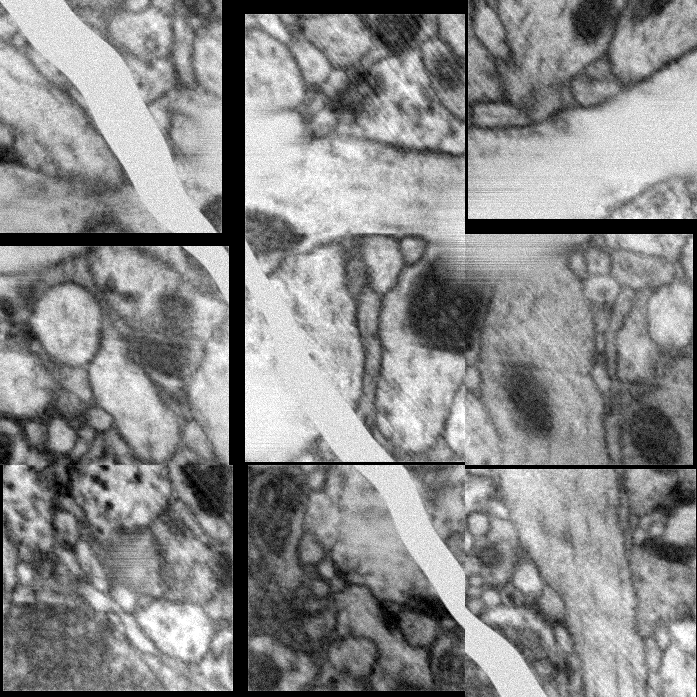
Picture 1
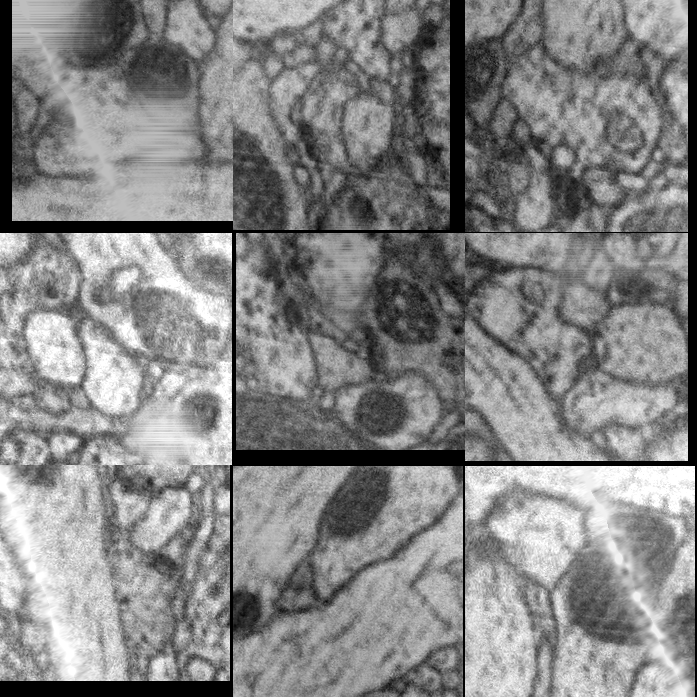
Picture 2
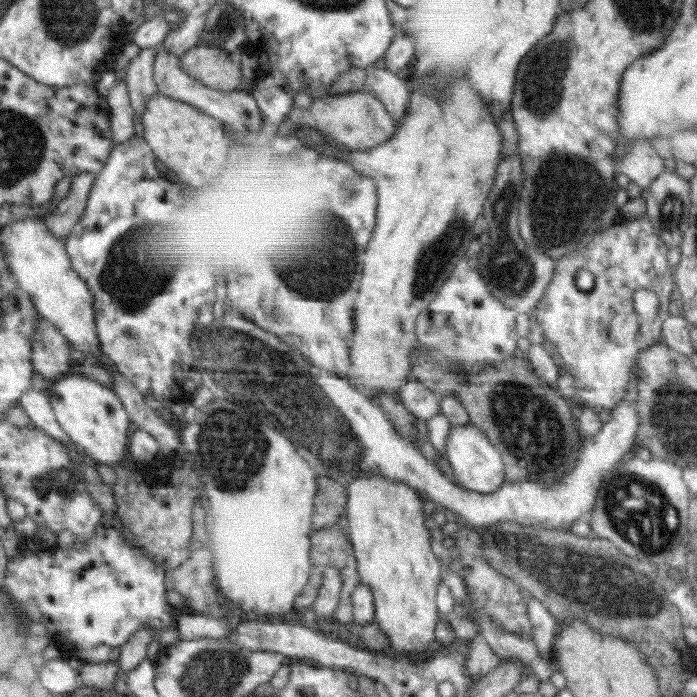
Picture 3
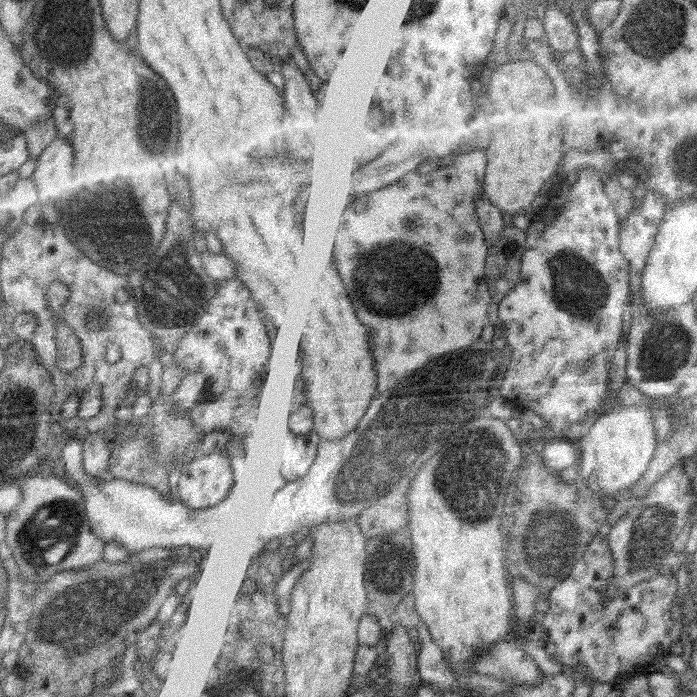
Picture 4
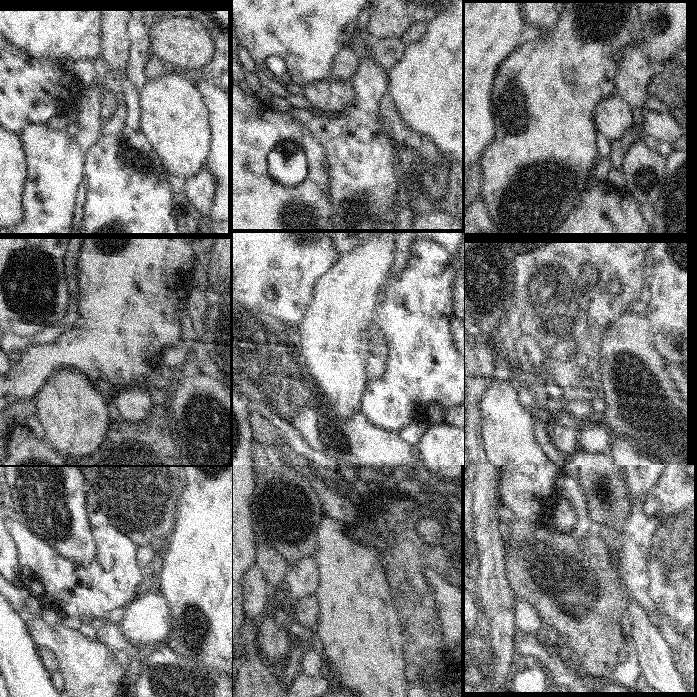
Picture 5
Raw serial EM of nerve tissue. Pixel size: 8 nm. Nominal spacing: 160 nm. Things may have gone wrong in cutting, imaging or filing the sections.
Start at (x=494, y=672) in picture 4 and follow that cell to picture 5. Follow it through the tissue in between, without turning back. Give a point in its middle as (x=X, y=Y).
(x=147, y=622)

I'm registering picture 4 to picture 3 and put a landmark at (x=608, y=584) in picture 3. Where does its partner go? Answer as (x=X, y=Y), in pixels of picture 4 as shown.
(x=84, y=605)

